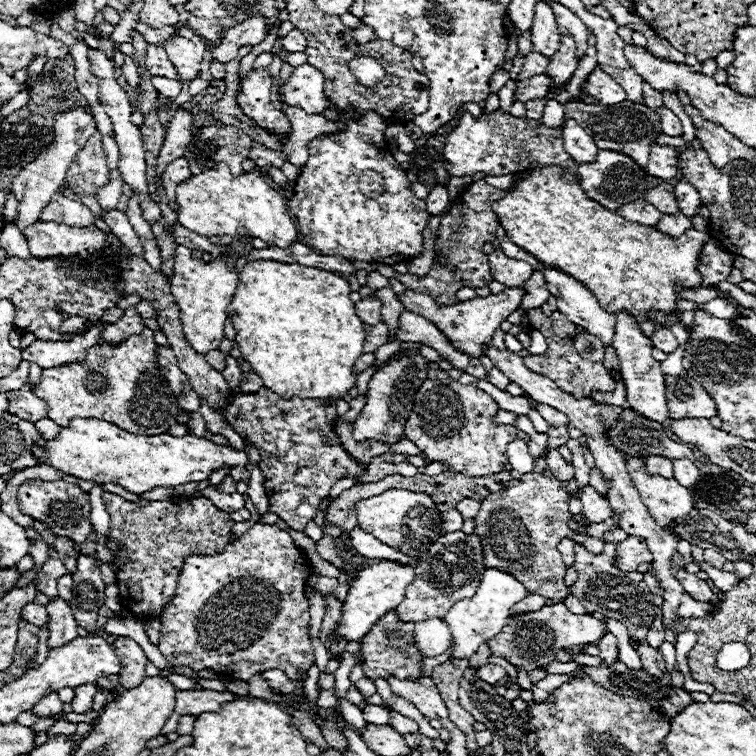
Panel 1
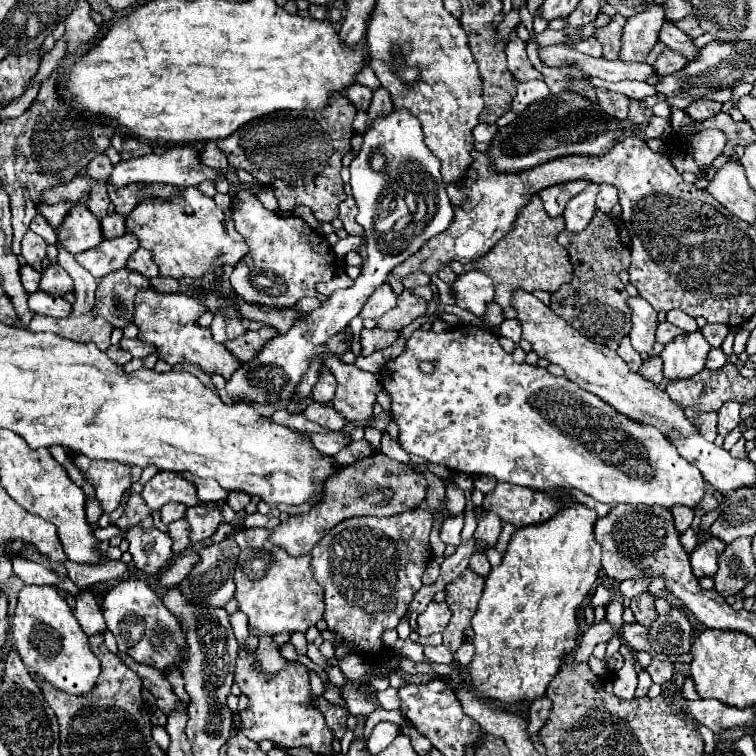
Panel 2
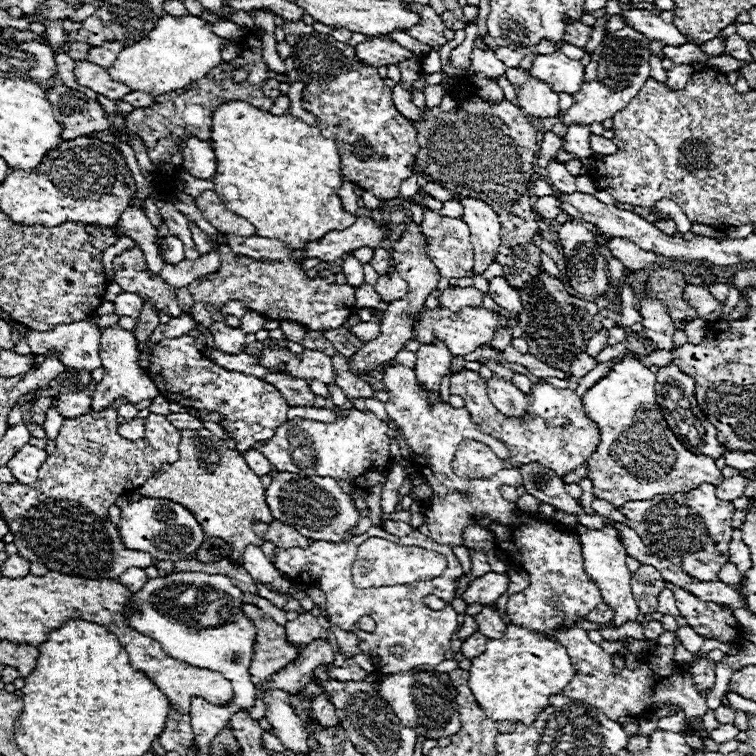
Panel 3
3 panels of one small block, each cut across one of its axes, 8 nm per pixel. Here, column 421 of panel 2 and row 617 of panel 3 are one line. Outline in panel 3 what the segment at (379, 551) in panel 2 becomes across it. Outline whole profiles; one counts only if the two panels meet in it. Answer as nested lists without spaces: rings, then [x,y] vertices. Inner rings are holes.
[[[388,366],[384,370],[384,386],[390,394],[386,402],[388,416],[400,426],[408,446],[414,454],[412,460],[430,468],[430,472],[420,472],[424,482],[432,488],[434,498],[422,502],[424,518],[428,522],[430,538],[444,546],[464,546],[464,530],[470,524],[478,524],[480,528],[494,534],[496,548],[514,564],[520,564],[524,572],[530,574],[530,586],[518,594],[510,594],[506,604],[506,614],[512,624],[526,626],[532,630],[546,632],[554,636],[564,648],[568,648],[568,656],[572,656],[572,666],[576,668],[576,676],[568,682],[562,696],[572,700],[580,700],[584,704],[596,706],[610,720],[618,720],[620,716],[640,716],[650,710],[658,710],[664,706],[674,706],[676,710],[684,710],[686,726],[680,730],[682,736],[694,734],[702,740],[710,740],[710,732],[704,730],[702,718],[708,710],[706,694],[698,692],[692,674],[676,676],[682,672],[682,666],[674,660],[676,646],[658,646],[656,652],[650,652],[646,658],[638,660],[636,668],[630,670],[624,666],[620,674],[612,672],[612,654],[604,652],[598,644],[590,642],[588,630],[576,626],[578,618],[588,620],[588,614],[602,604],[600,590],[592,584],[590,576],[584,572],[584,560],[580,554],[580,542],[576,532],[558,530],[546,516],[518,510],[516,504],[508,502],[500,494],[500,486],[520,486],[522,476],[518,468],[504,468],[490,478],[484,480],[468,480],[460,478],[452,472],[452,460],[456,448],[464,440],[478,440],[494,448],[498,458],[508,458],[508,448],[500,444],[496,438],[478,432],[472,416],[466,406],[454,408],[452,404],[440,398],[440,392],[424,392],[412,368],[406,366]]]

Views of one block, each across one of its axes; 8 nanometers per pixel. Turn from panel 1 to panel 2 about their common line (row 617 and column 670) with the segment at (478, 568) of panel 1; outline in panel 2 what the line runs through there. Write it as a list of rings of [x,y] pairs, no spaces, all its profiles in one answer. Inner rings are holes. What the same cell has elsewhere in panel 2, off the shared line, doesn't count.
[[[518,290],[512,294],[512,308],[516,310],[516,320],[522,326],[522,340],[532,344],[532,350],[546,358],[550,364],[558,364],[564,368],[566,378],[576,382],[586,392],[600,396],[606,404],[612,404],[616,412],[630,416],[630,420],[640,420],[640,424],[648,424],[658,428],[668,442],[672,442],[670,434],[678,432],[678,436],[694,436],[696,426],[684,416],[680,404],[676,404],[664,390],[660,390],[650,380],[640,374],[630,372],[628,364],[618,356],[616,350],[606,344],[596,344],[576,332],[564,318],[556,316],[546,304],[542,304],[534,294]]]

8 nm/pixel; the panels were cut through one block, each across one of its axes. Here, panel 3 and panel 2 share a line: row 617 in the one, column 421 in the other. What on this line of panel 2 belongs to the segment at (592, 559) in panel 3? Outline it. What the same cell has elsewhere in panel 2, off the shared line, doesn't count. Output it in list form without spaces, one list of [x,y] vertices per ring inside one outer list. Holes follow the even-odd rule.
[[[430,602],[428,608],[418,616],[418,634],[422,638],[434,634],[434,632],[442,632],[446,628],[446,624],[450,622],[450,608],[446,606],[446,602]]]

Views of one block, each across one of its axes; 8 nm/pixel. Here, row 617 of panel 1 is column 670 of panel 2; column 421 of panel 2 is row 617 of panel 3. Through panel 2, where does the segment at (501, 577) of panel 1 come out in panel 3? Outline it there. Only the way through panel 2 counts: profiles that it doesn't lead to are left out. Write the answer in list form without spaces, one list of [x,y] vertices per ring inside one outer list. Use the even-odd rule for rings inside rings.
[[[370,526],[364,534],[353,536],[349,542],[336,544],[336,542],[328,542],[328,540],[316,540],[308,548],[276,548],[276,556],[274,556],[272,564],[280,572],[290,576],[292,582],[316,584],[326,594],[326,612],[328,612],[332,624],[336,624],[338,628],[342,628],[346,632],[354,632],[358,636],[360,650],[370,656],[370,660],[376,666],[376,672],[380,676],[394,674],[394,672],[406,672],[406,670],[412,670],[412,668],[422,666],[422,664],[436,668],[440,662],[444,662],[444,654],[450,650],[452,634],[458,628],[458,620],[456,620],[458,614],[450,606],[446,606],[444,610],[432,610],[424,604],[424,598],[428,594],[434,594],[446,602],[454,600],[456,580],[460,576],[464,576],[466,572],[462,570],[452,548],[436,544],[432,538],[420,534],[418,530],[408,534],[408,536],[398,538],[398,536],[388,534],[380,526]],[[372,536],[380,536],[380,538],[392,540],[396,544],[412,544],[412,546],[420,546],[420,548],[432,548],[434,552],[444,554],[448,564],[440,576],[426,580],[426,582],[412,582],[412,584],[396,584],[396,586],[360,590],[352,584],[350,570],[352,570],[352,562],[356,558],[358,546],[366,538],[372,538]],[[362,616],[370,616],[376,622],[374,632],[364,632],[364,630],[354,628],[354,624]],[[396,644],[402,646],[402,650],[404,650],[402,656],[396,656],[390,652],[390,648]]]

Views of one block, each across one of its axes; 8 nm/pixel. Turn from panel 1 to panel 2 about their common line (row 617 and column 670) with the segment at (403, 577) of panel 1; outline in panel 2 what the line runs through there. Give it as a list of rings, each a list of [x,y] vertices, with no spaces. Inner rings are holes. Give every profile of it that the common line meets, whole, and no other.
[[[700,330],[674,338],[660,354],[664,362],[664,378],[670,382],[692,378],[704,368],[708,352],[710,344],[702,338]]]

